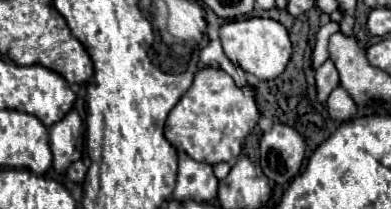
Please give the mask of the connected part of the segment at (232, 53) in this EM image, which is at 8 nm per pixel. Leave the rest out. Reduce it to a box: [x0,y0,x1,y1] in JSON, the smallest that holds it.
[219,18,291,80]

